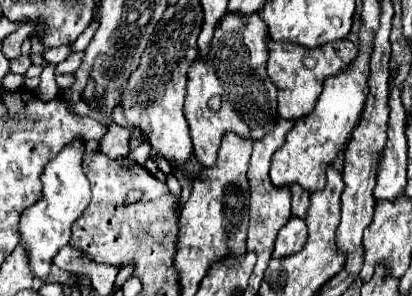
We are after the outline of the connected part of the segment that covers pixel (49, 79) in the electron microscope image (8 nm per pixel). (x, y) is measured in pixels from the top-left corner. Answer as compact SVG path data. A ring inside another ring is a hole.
M48 64L44 68L44 72L40 74L40 86L38 90L34 92L38 98L42 100L52 100L52 98L58 98L60 96L60 88L54 86L54 70L56 70L56 64Z

